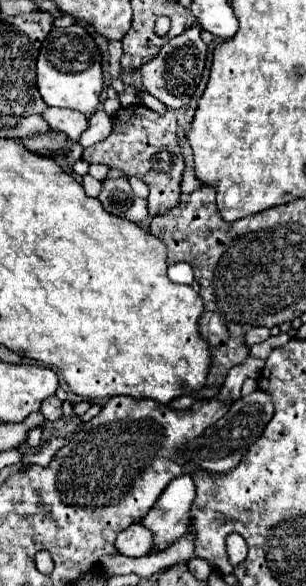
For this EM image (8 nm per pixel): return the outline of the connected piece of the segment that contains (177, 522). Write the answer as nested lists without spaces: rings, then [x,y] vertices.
[[[180,475],[166,487],[162,499],[158,499],[154,511],[142,519],[142,525],[154,531],[154,551],[166,549],[174,543],[188,527],[190,507],[196,499],[196,485],[190,475]]]

